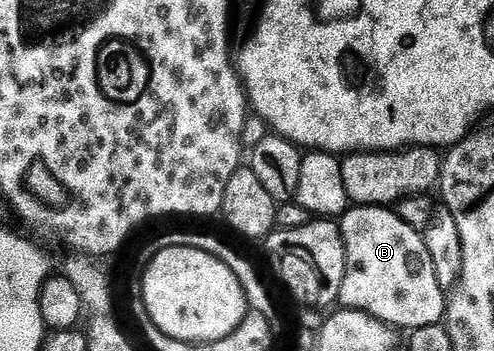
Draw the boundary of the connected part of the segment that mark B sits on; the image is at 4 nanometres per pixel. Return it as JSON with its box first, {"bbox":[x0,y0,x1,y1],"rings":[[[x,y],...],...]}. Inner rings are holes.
{"bbox":[338,206,448,332],"rings":[[[351,206],[341,216],[340,226],[346,250],[346,272],[340,285],[338,303],[345,310],[363,311],[395,329],[406,327],[407,332],[443,322],[448,295],[442,290],[440,281],[436,281],[436,268],[432,266],[432,257],[428,257],[423,232],[406,224],[399,212],[390,207]]]}

